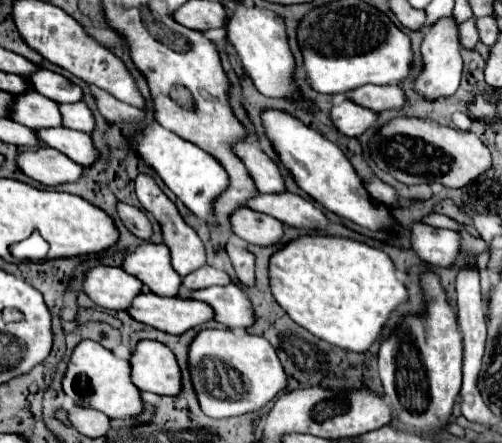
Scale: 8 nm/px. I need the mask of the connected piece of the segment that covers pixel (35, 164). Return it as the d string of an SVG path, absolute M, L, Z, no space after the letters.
M38 147L38 149L26 149L16 159L18 169L42 183L42 185L60 185L76 181L82 175L82 165L70 161L64 153L58 153L56 149Z

